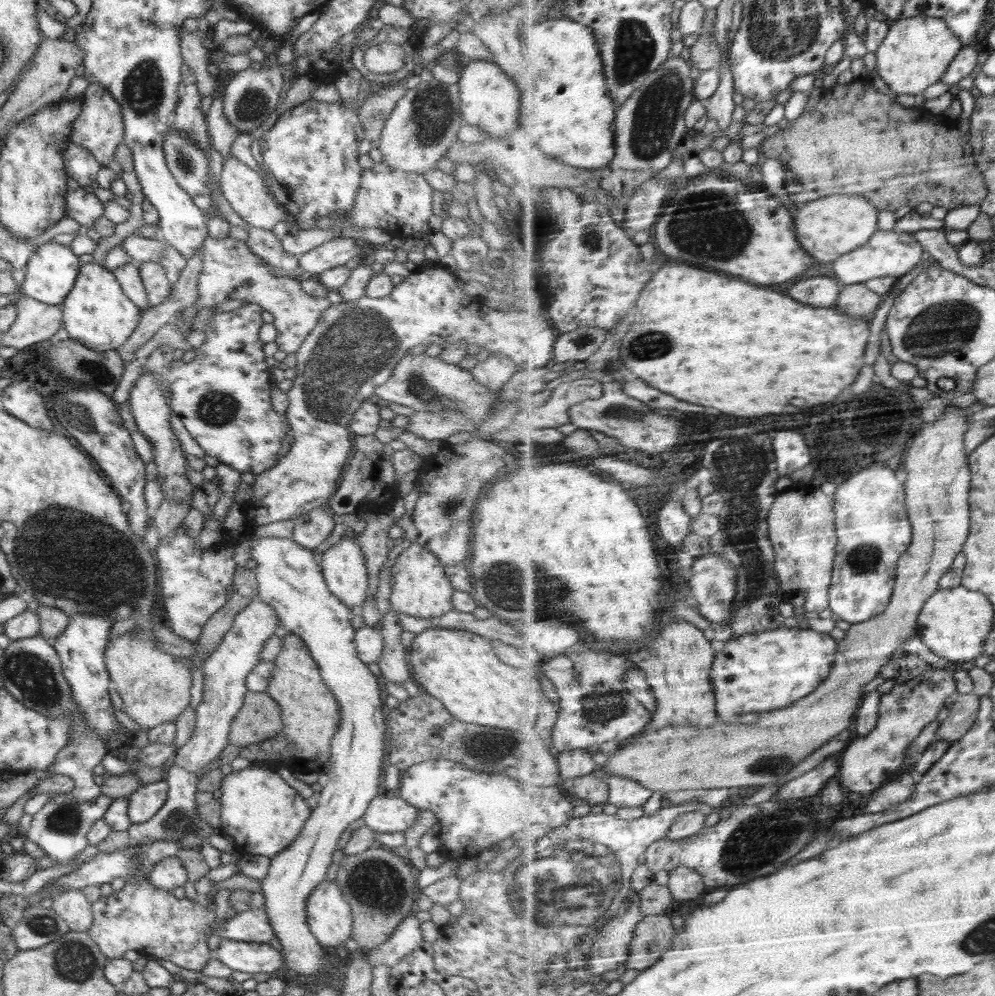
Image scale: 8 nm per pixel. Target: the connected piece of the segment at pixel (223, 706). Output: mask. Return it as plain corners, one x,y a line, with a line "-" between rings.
258,598
250,601
249,606
236,614
232,628
203,662
203,699
195,709
196,728
188,742
177,750
177,755
170,763
181,766
196,778
200,778
201,770
219,758
220,752
229,744
233,718
242,708
245,694
249,691
246,677
259,664
262,646
276,632
278,626
275,610

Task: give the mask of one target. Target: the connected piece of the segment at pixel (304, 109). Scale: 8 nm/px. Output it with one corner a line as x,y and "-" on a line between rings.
307,100
293,106
290,110
280,113
276,123
261,135
260,150
264,159
265,171
262,180
267,192
276,199
301,230
314,228
317,219
328,214
348,212
354,204
356,193
360,188
362,168
358,163
360,144
364,139
364,131
356,108
342,102
330,103

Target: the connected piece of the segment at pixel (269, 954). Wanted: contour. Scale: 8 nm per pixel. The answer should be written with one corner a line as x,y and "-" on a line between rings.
222,940
215,955
222,964
238,972
272,974
283,964
282,954
267,943

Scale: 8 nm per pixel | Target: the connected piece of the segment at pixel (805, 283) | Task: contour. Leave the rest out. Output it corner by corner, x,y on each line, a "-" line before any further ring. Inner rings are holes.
818,276
810,280
799,279
795,281
798,284
790,290
790,296
812,306
835,306
842,292
838,280
838,277
830,276

